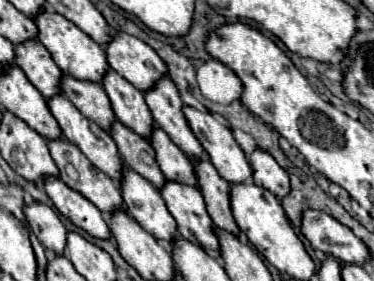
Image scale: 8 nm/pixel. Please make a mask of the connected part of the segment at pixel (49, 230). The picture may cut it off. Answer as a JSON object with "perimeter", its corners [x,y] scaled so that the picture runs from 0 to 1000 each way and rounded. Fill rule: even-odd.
{"perimeter":[[[86,719],[80,733],[64,733],[70,754],[70,783],[86,811],[86,826],[96,833],[96,847],[107,854],[107,868],[150,904],[166,911],[176,890],[176,811],[166,797],[166,783],[155,776],[155,762],[107,719]]]}

